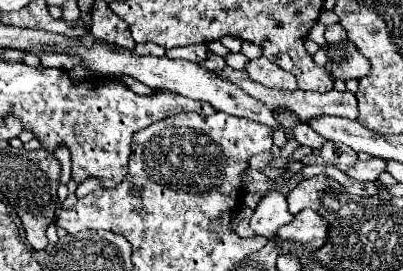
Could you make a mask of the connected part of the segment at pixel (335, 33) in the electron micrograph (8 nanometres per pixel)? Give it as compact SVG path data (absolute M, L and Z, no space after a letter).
M339 23L327 27L327 31L325 31L325 39L327 39L327 45L329 45L329 47L349 43L349 39L347 39L347 31L345 31Z

